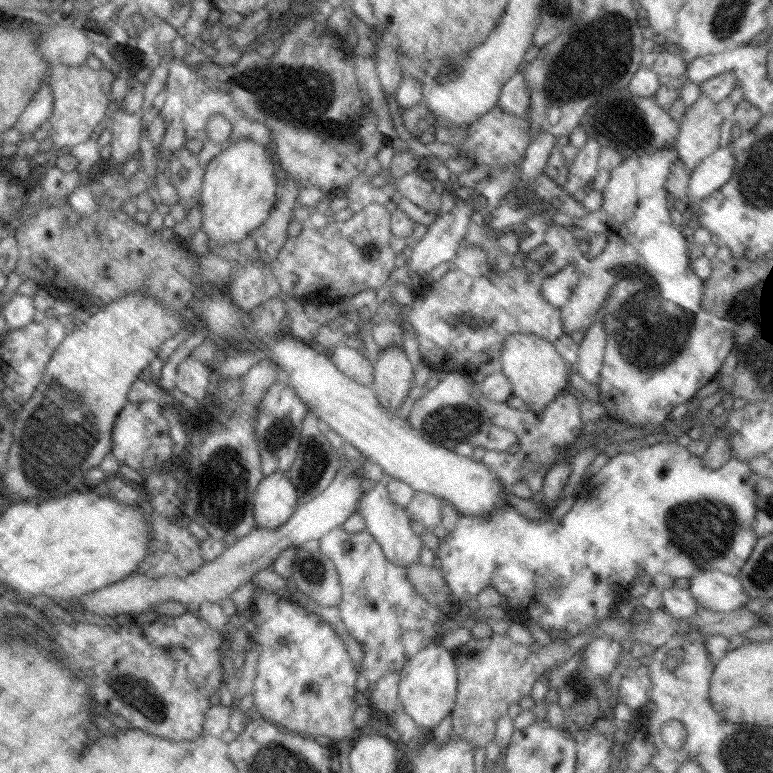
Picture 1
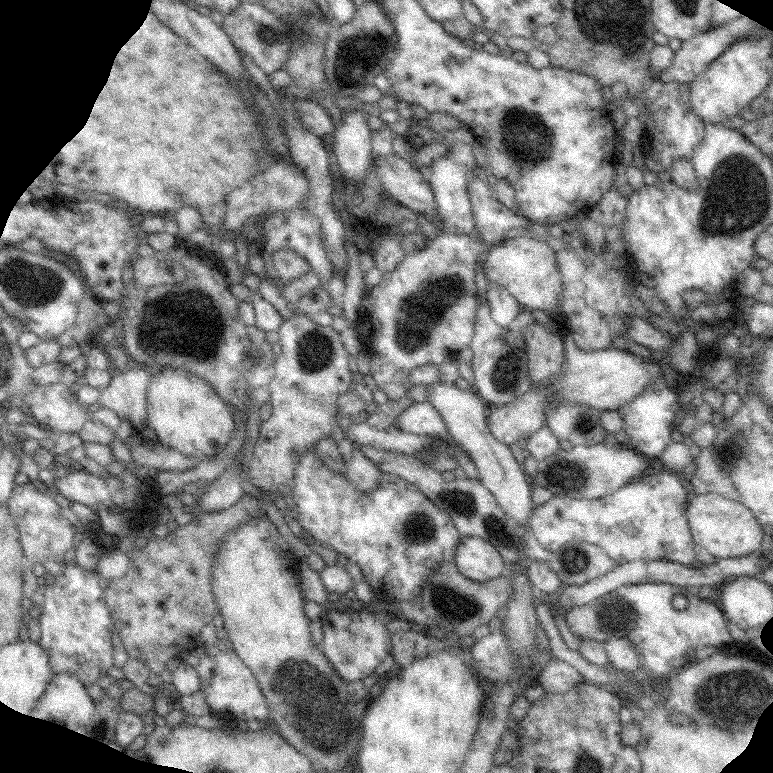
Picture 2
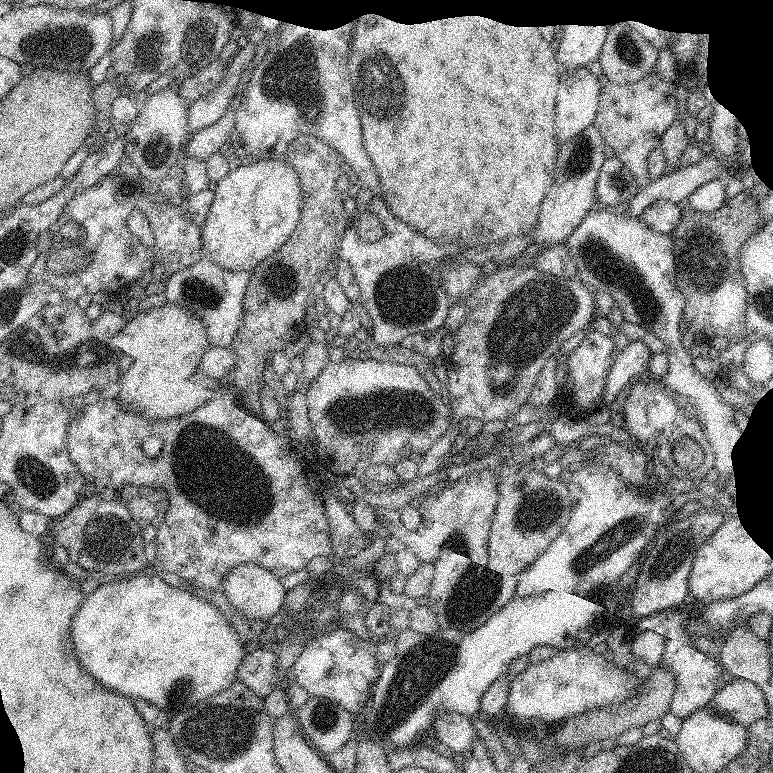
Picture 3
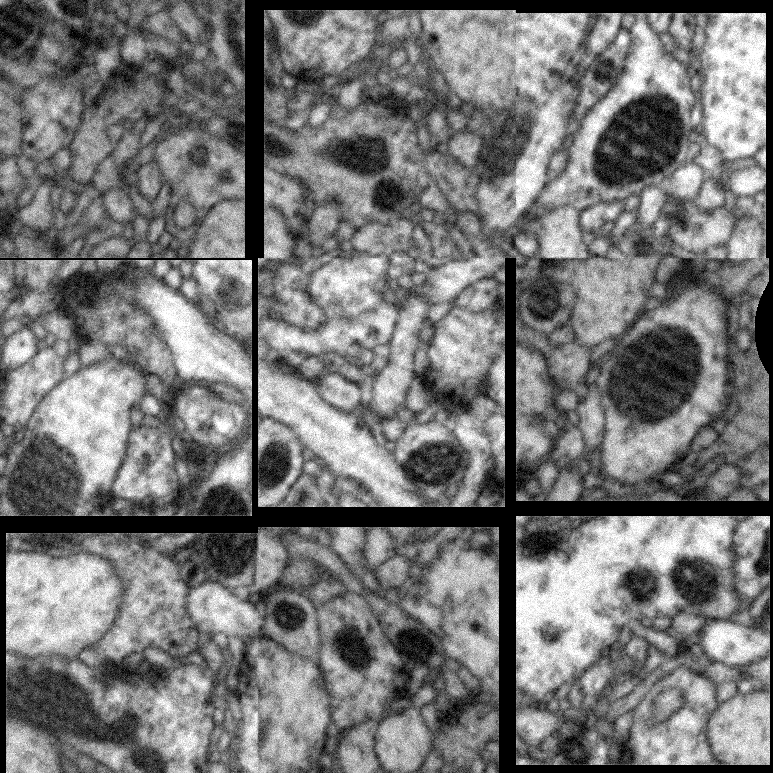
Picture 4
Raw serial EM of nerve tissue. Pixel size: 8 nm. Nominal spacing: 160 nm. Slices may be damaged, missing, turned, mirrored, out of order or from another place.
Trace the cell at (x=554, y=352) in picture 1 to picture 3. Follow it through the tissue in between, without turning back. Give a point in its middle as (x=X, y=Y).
(x=531, y=511)

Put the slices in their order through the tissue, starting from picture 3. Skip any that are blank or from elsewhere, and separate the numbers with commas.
3, 2, 1, 4

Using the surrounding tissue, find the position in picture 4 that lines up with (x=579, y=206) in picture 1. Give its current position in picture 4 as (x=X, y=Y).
(x=626, y=261)

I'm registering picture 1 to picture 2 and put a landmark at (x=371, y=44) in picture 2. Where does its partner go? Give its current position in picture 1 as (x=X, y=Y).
(x=628, y=121)

